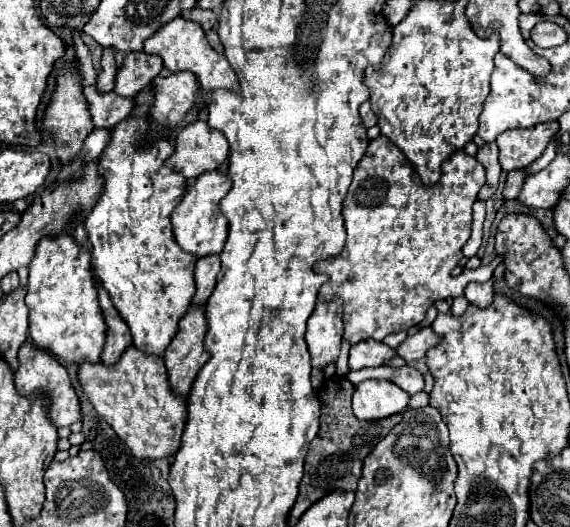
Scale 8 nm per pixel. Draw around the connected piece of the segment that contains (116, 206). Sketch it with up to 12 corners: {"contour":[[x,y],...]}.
{"contour":[[153,95],[111,129],[85,219],[95,279],[163,355],[197,257],[171,233],[171,141],[137,147]]}

